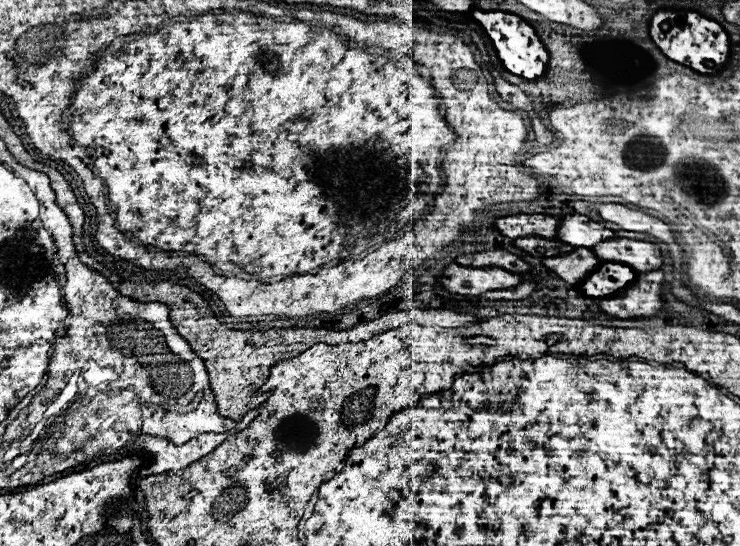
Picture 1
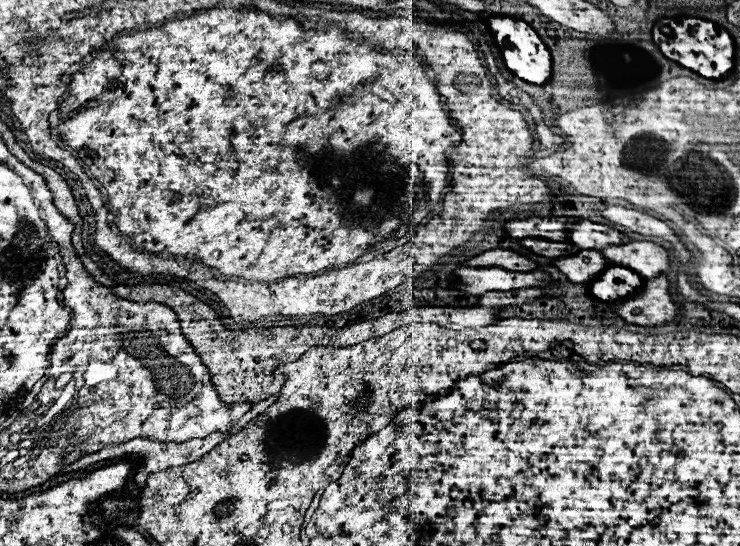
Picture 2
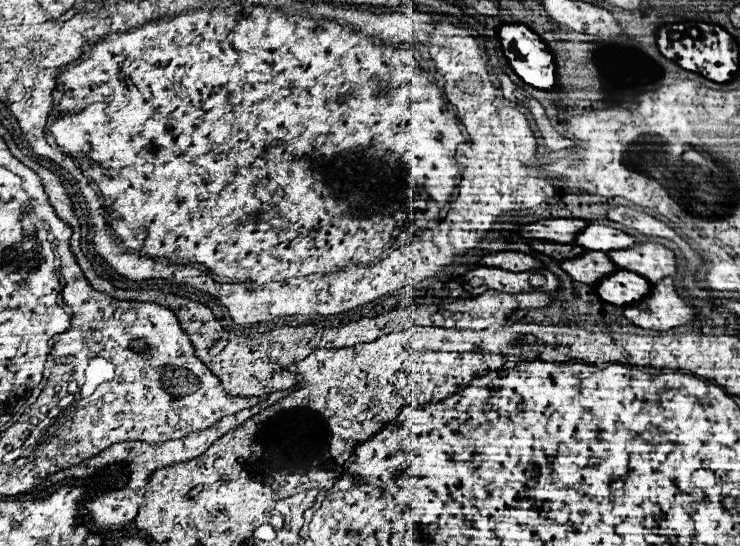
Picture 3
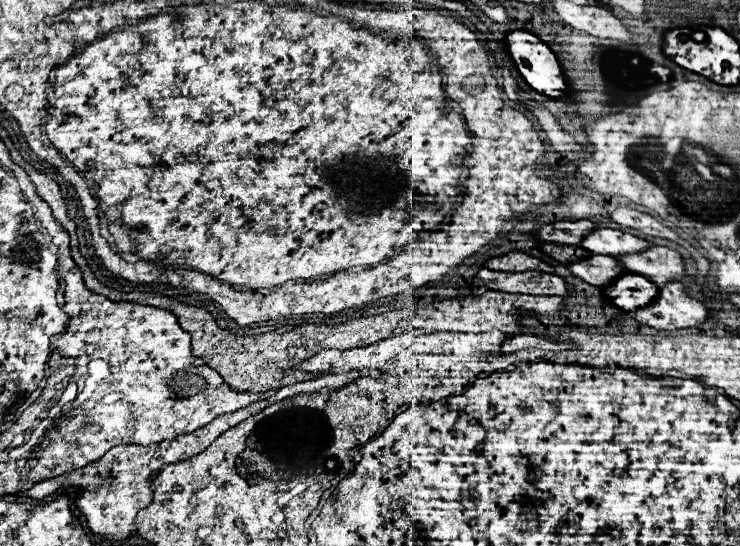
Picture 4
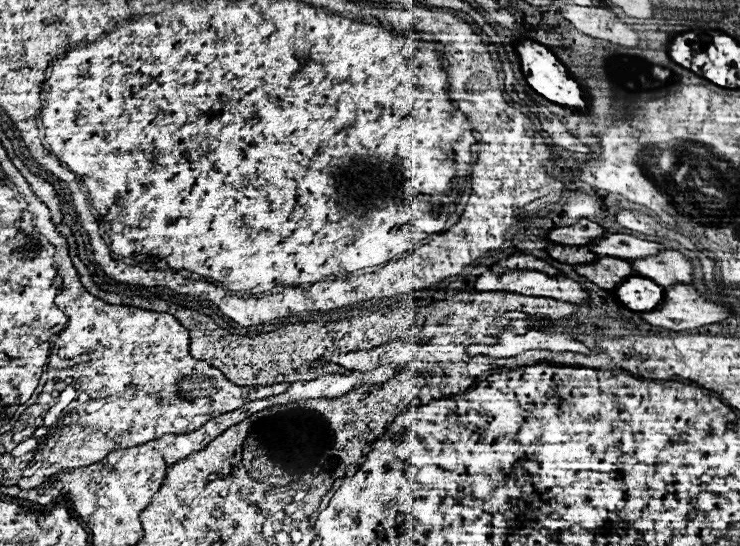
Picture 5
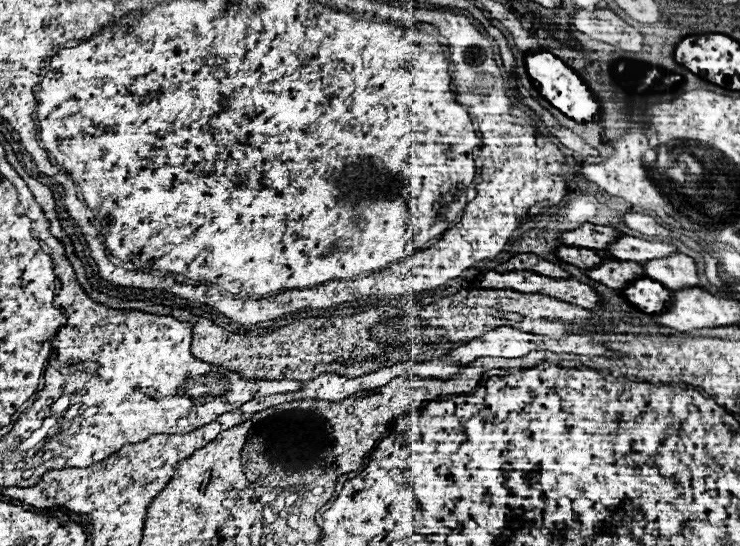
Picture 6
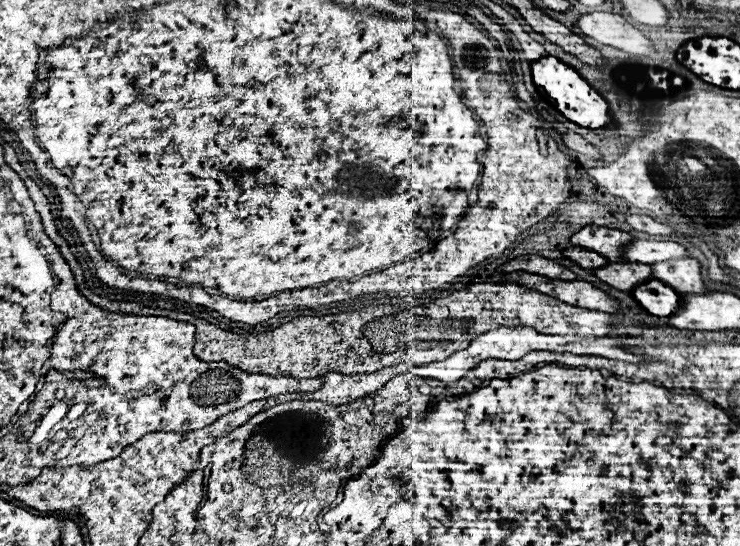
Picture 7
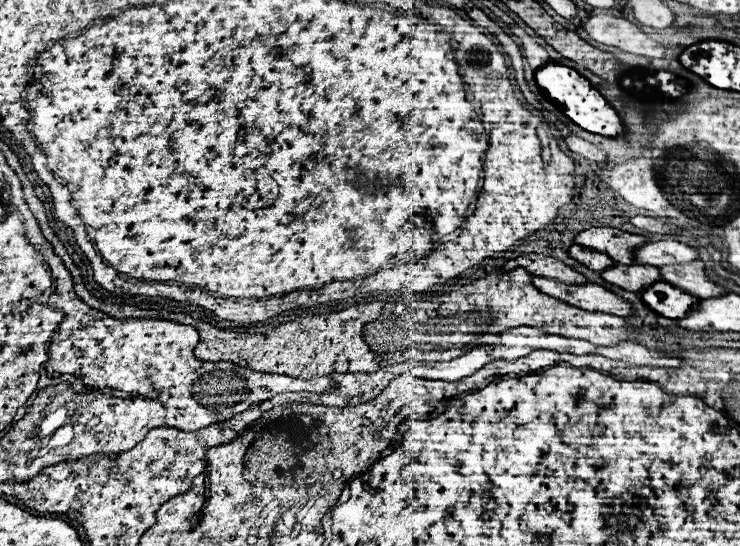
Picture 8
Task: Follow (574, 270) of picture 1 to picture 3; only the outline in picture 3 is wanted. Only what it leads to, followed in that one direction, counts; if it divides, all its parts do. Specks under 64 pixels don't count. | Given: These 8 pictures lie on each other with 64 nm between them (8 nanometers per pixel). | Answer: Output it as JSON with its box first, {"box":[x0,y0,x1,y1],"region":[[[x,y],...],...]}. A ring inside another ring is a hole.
{"box":[562,252,616,284],"region":[[[586,252],[578,258],[572,260],[564,260],[562,270],[568,272],[576,282],[582,284],[600,284],[606,276],[610,276],[612,272],[616,272],[616,264],[608,258],[608,254],[604,252]]]}

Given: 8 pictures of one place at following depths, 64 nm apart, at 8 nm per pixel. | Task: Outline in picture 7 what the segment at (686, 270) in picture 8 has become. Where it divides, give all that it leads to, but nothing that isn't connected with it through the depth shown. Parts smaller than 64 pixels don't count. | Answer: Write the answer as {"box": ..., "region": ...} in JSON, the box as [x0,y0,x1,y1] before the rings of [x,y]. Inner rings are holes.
{"box":[652,258,710,294],"region":[[[696,258],[670,260],[666,264],[652,264],[654,278],[672,286],[680,294],[708,294],[710,290],[704,286],[700,276],[700,262]]]}

